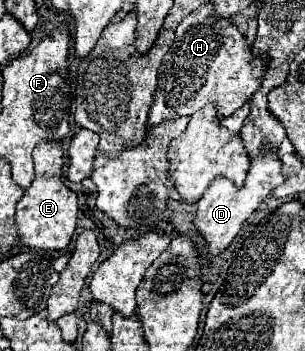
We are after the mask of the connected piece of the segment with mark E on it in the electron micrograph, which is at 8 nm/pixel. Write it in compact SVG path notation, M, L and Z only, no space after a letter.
M50 140L40 142L34 148L32 156L34 156L36 176L32 184L26 188L24 198L16 206L16 226L20 242L34 250L64 250L70 244L72 234L76 230L78 198L62 182L62 166L64 166L62 142L50 142Z

